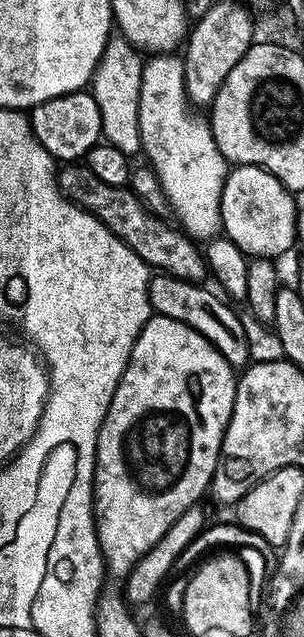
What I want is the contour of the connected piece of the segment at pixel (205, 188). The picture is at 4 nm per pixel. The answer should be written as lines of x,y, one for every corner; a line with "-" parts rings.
156,53
145,62
142,69
142,97
138,101
138,129
143,158
152,162
152,171
177,215
179,226
193,240
211,241
221,234
220,198
224,188
224,178
228,176
230,164
214,141
211,122
200,115
186,91
184,61
176,53

